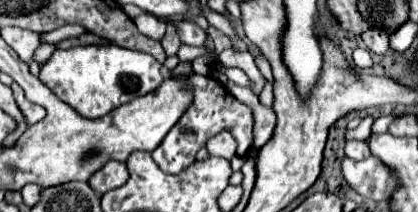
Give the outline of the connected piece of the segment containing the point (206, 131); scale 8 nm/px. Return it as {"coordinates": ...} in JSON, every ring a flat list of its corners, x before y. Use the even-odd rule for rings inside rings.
{"coordinates":[[191,73,185,79,185,85,193,93,191,105,181,115,177,125,173,125,173,129,165,135,165,141,161,141,161,145,151,153,155,163,161,167,161,171,177,175,177,173,181,173,181,169,187,169,191,163,195,163,195,155,207,143,207,139,221,131,229,131,235,137,237,155,245,157,251,151,251,143,253,143,253,111,251,111,251,107,241,103,239,99,235,99,225,89,225,85,221,85,213,75]]}

